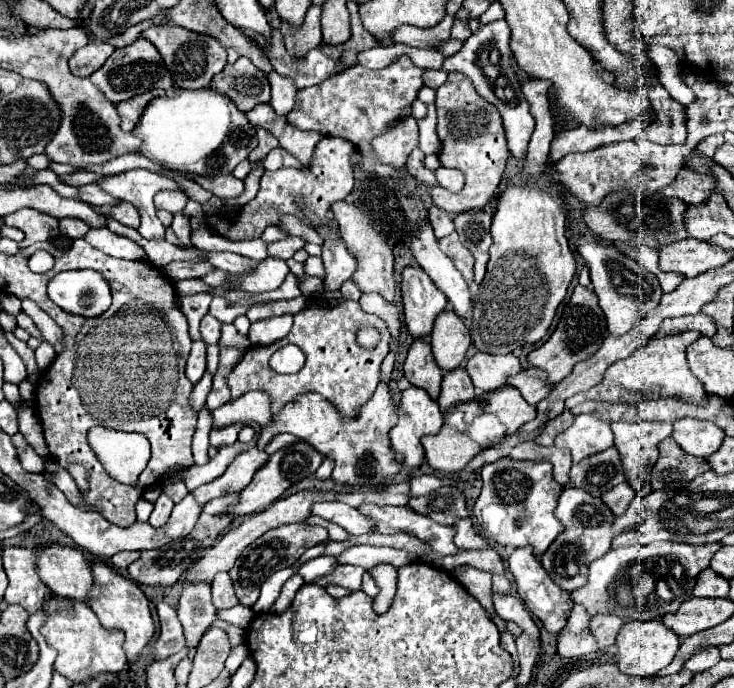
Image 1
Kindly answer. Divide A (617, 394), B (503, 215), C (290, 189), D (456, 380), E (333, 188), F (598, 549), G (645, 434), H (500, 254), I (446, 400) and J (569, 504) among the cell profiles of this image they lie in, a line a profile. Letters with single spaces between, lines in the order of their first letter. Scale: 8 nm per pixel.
A
B H
C E
D I
F J
G

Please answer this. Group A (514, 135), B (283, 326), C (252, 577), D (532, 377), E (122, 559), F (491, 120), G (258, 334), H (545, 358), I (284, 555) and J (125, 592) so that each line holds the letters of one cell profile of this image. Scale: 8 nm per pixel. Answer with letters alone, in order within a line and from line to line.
A
B G
C I
D
E
F
H
J

